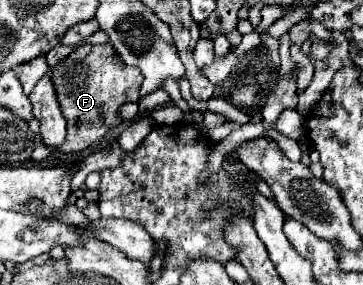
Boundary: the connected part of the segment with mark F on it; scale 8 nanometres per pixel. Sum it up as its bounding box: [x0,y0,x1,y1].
[33,44,142,162]

